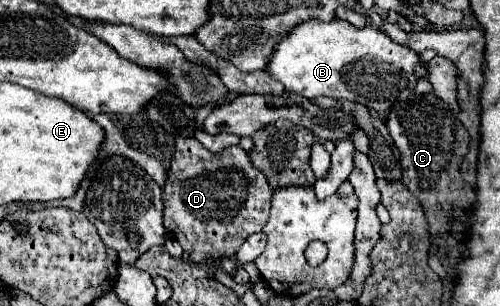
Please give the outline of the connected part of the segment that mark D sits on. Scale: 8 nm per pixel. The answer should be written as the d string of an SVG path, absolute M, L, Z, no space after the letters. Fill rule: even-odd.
M176 139L176 153L164 187L164 225L168 233L182 245L190 261L200 263L208 257L234 257L240 245L246 241L246 237L262 231L262 227L266 225L270 215L270 199L272 187L266 175L260 169L254 169L250 155L242 147L234 145L224 149L222 153L210 153L196 139Z

